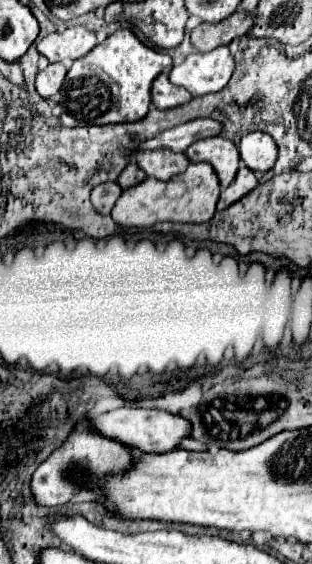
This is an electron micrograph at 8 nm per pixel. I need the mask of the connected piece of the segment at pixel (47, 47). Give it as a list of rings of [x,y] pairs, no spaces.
[[[82,25],[68,27],[64,33],[46,35],[38,43],[38,53],[44,55],[50,63],[64,59],[80,59],[96,45],[96,35]]]

